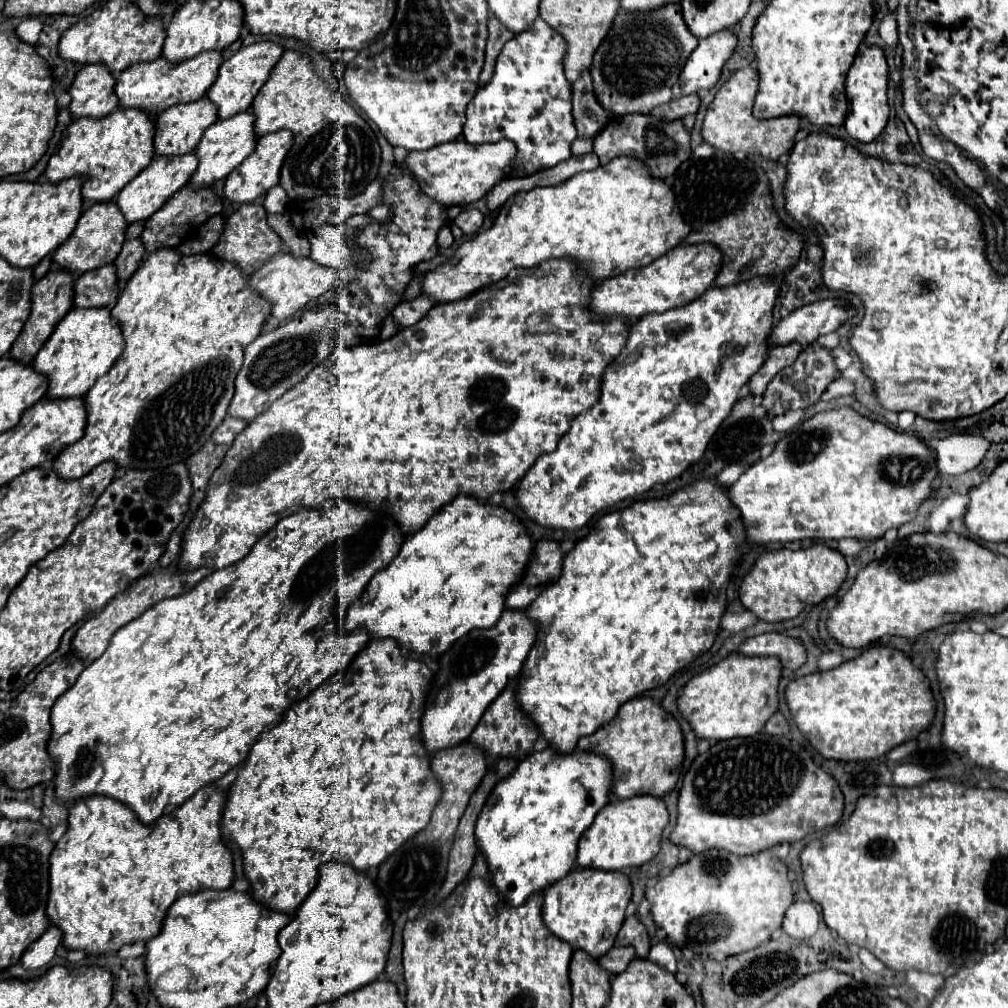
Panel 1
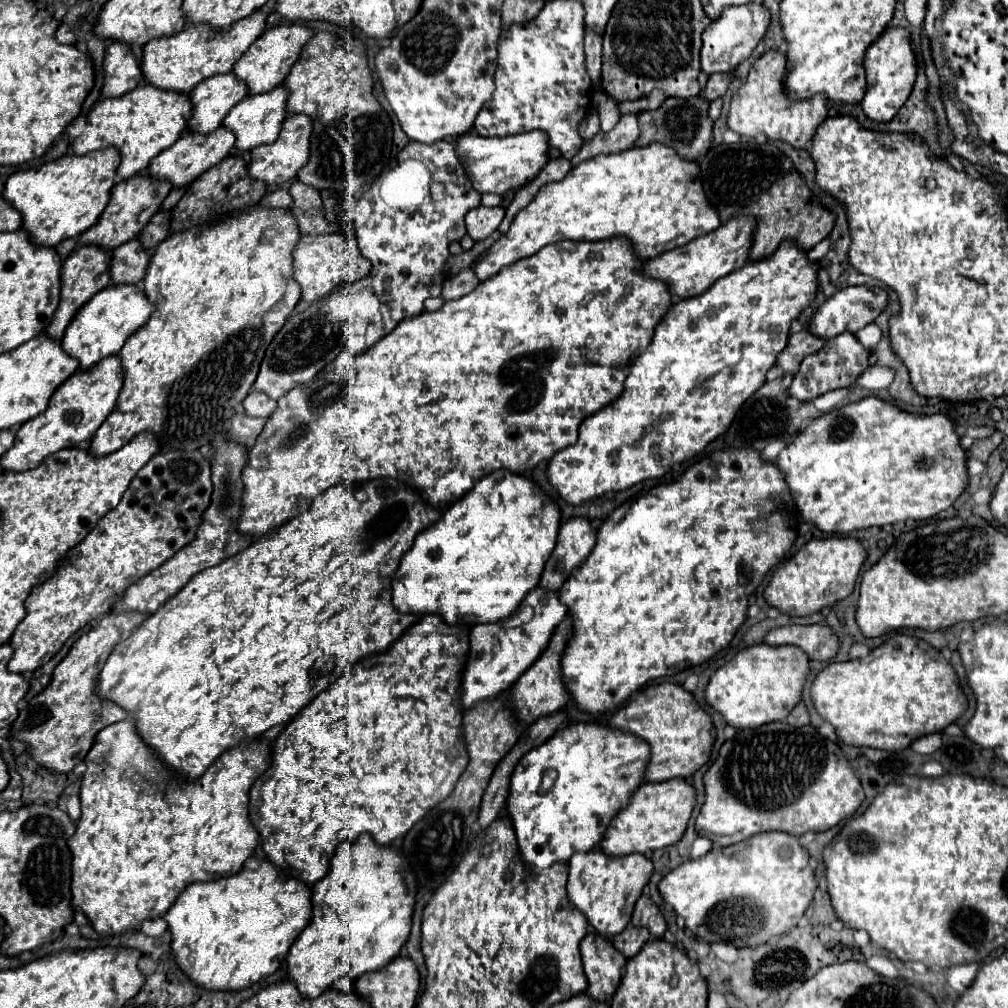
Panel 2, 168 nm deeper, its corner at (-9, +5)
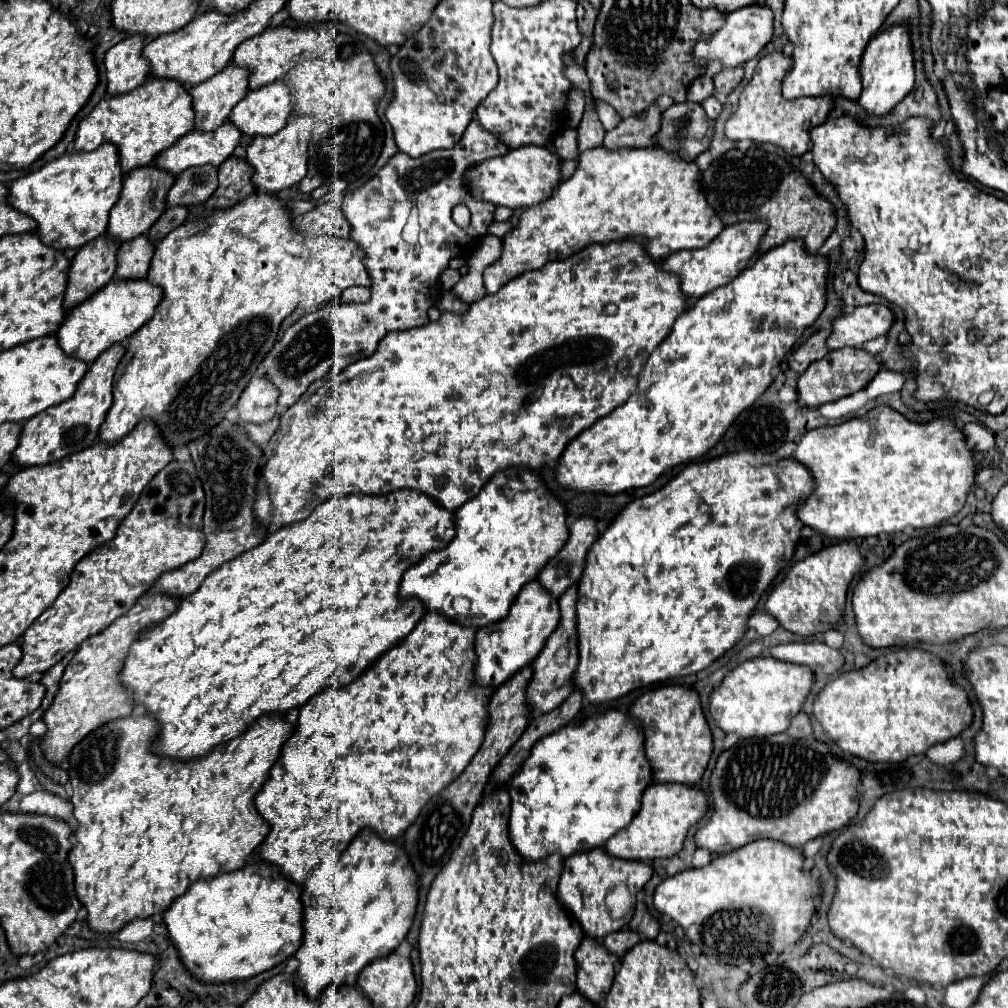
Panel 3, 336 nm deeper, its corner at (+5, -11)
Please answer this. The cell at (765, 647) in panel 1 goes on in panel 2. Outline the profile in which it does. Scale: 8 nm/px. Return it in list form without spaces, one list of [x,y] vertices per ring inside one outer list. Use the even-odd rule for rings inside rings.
[[[821,624],[773,628],[765,636],[765,642],[771,646],[781,646],[781,644],[799,646],[811,660],[821,660],[821,662],[835,658],[839,650],[839,638],[833,634],[829,626]]]

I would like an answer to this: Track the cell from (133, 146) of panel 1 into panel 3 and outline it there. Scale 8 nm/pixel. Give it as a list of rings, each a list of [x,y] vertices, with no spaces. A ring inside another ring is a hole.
[[[149,78],[143,86],[139,86],[129,94],[103,98],[91,110],[91,114],[79,122],[73,150],[89,152],[105,142],[111,142],[117,148],[123,174],[129,174],[129,170],[133,168],[149,166],[161,150],[167,150],[191,130],[193,130],[193,108],[189,92],[173,80]]]

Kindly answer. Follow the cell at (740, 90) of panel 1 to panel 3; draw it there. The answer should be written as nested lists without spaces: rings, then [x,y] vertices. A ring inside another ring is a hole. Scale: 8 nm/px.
[[[773,52],[759,60],[753,78],[741,90],[739,108],[731,114],[725,124],[725,136],[729,140],[751,140],[755,144],[775,144],[783,148],[789,156],[803,156],[809,146],[809,132],[827,120],[827,114],[833,106],[831,98],[805,98],[805,100],[785,100],[781,96],[781,80],[791,66],[791,58]]]

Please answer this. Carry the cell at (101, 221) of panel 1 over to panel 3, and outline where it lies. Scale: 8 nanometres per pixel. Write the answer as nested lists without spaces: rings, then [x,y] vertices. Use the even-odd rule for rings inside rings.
[[[145,166],[145,168],[137,168],[133,172],[129,172],[123,180],[119,200],[111,208],[107,236],[113,242],[125,242],[125,240],[133,240],[133,238],[145,234],[151,228],[151,224],[165,210],[165,196],[167,196],[169,188],[173,186],[173,182],[175,182],[175,178],[171,174],[167,174],[155,166]]]

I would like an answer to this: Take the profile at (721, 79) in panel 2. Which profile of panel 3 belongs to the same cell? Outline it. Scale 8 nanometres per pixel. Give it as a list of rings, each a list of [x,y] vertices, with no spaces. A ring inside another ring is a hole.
[[[723,68],[719,74],[713,76],[713,84],[715,84],[715,94],[717,98],[725,98],[743,78],[743,68]]]

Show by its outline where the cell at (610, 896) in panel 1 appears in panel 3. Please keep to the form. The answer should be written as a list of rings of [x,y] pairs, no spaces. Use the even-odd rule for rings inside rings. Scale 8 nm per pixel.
[[[597,848],[597,850],[589,850],[589,852],[581,852],[581,854],[569,856],[565,860],[561,882],[559,882],[559,888],[557,888],[557,896],[559,896],[561,904],[569,910],[569,914],[579,922],[579,926],[585,932],[585,936],[595,938],[595,940],[603,940],[607,934],[625,928],[627,922],[629,922],[629,918],[613,920],[609,916],[607,906],[605,906],[607,892],[615,884],[623,882],[623,884],[627,884],[631,896],[635,898],[637,892],[643,890],[643,886],[649,882],[651,874],[653,874],[653,868],[649,864],[645,864],[645,862],[613,860],[613,856],[603,852],[603,848]]]

